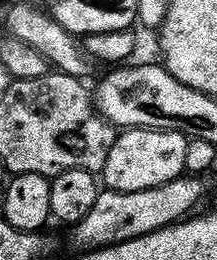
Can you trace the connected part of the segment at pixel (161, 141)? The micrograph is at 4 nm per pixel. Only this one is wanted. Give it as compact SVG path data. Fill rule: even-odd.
M133 127L117 134L106 157L102 183L109 191L150 189L185 174L186 145L189 138L177 131L159 131L149 127ZM104 178L104 179L103 179Z

